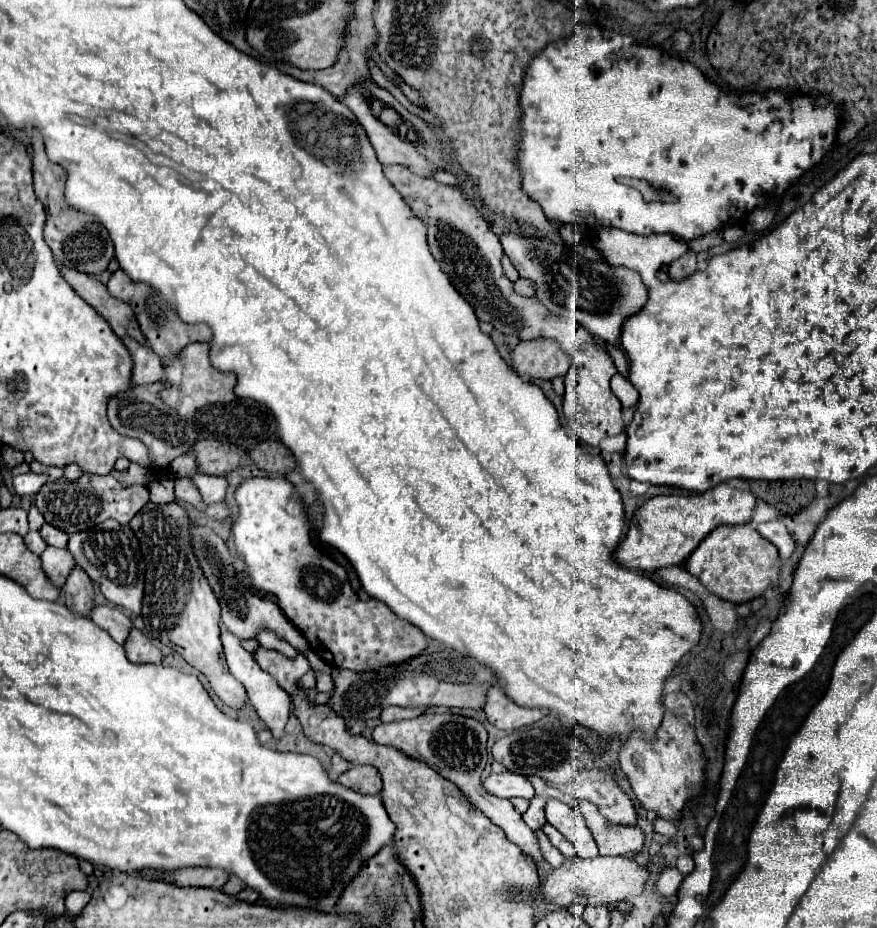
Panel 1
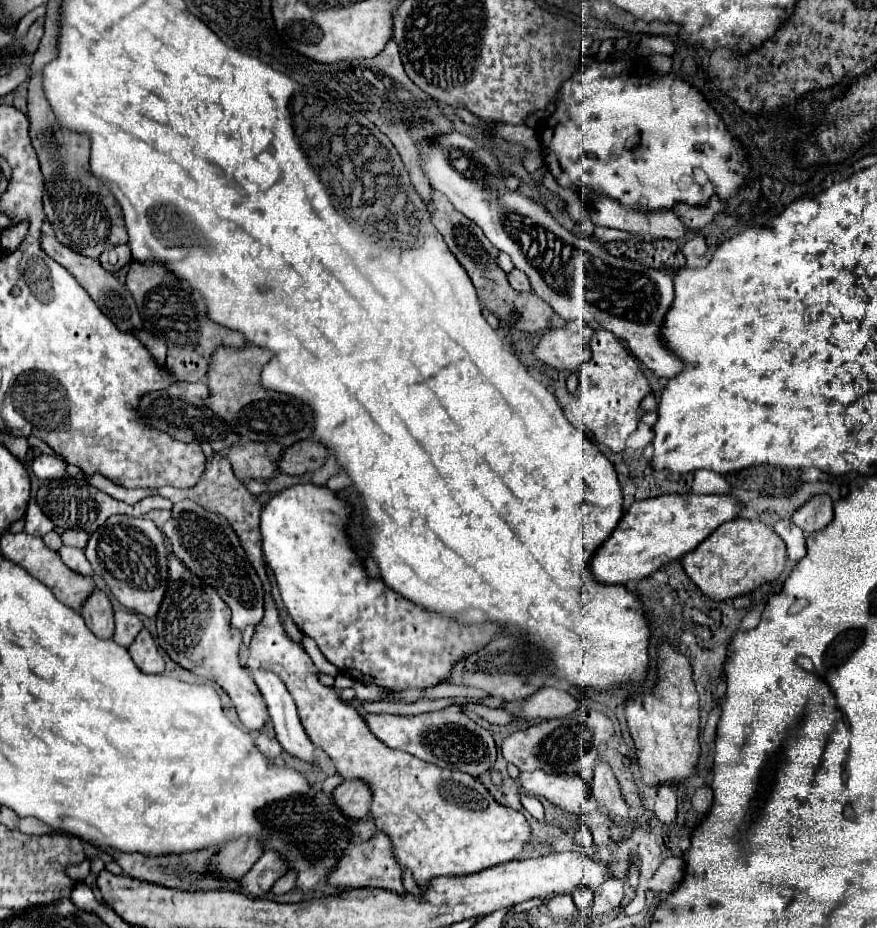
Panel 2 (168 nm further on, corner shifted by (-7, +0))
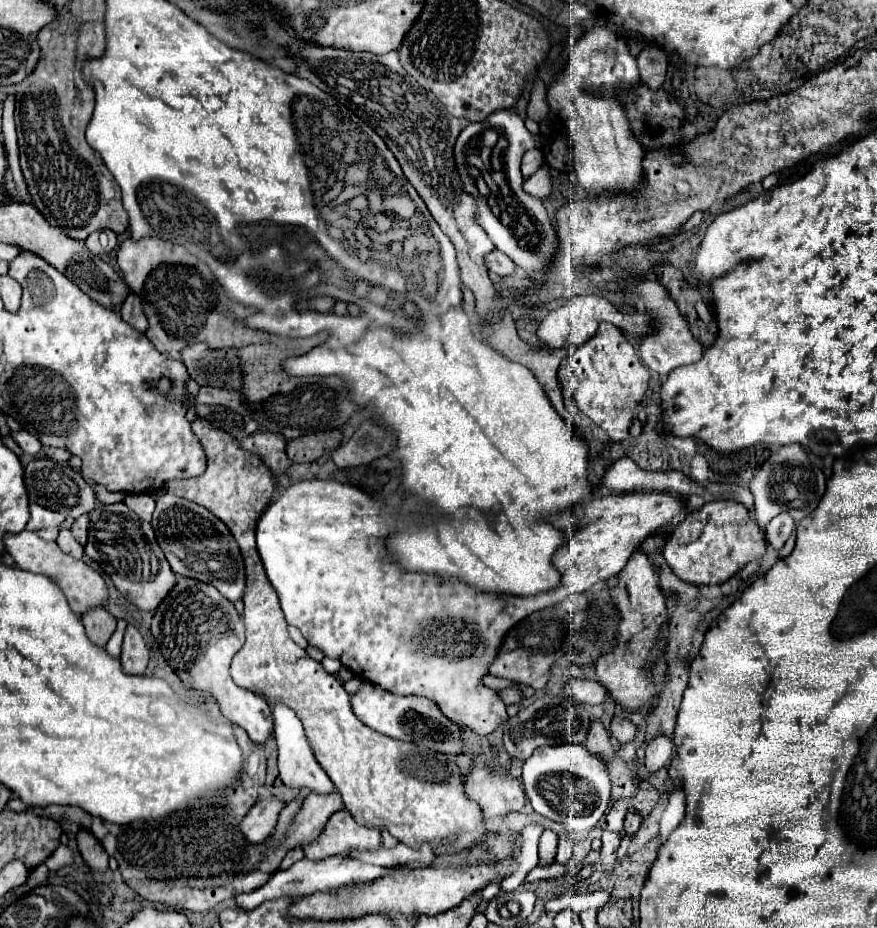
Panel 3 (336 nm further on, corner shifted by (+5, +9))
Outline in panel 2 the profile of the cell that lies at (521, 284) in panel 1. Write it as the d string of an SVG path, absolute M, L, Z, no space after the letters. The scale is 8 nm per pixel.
M511 270L509 274L507 274L507 278L509 278L509 284L515 288L515 290L519 290L519 292L531 292L531 284L529 284L529 278L521 272L521 270Z

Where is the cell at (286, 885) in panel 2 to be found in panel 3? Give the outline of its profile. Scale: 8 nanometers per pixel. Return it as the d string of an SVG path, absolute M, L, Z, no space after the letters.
M295 847L295 849L291 849L291 851L283 857L279 869L289 869L289 867L291 867L295 861L299 861L299 859L303 859L303 847Z

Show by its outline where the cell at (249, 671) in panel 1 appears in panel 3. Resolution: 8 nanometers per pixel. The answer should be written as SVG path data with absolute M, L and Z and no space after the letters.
M269 701L271 705L271 713L273 713L273 735L277 741L277 749L279 749L279 773L281 773L281 781L289 787L307 787L315 793L329 793L333 791L333 783L327 777L327 773L323 771L323 767L317 763L313 749L305 737L303 725L299 721L299 717L295 715L295 711L291 711L285 703L279 701Z

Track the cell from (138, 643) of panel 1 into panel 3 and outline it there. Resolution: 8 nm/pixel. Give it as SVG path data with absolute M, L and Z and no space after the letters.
M127 625L123 649L121 649L123 671L127 671L131 675L141 675L141 673L145 673L147 663L149 663L149 649L147 649L139 629L133 625Z

